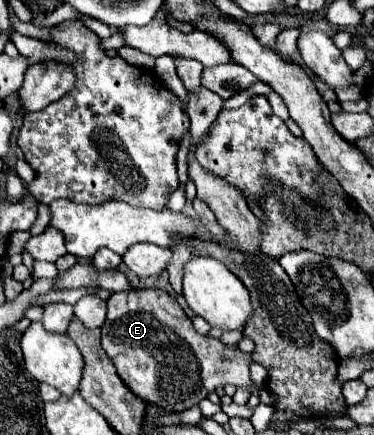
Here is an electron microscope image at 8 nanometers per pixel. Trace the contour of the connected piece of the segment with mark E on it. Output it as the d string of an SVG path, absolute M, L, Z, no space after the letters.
M131 290L111 294L107 300L107 320L101 326L101 346L113 360L117 374L133 394L169 412L181 412L219 386L249 386L249 364L253 354L245 354L237 344L223 344L219 338L203 336L175 298L163 290Z

